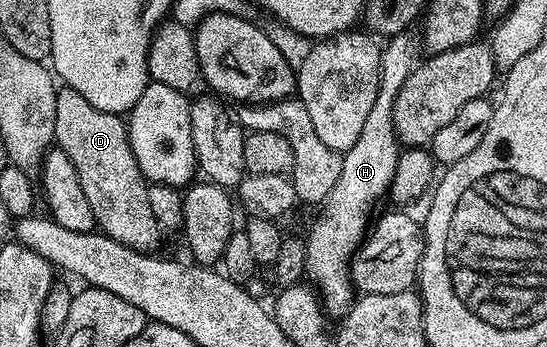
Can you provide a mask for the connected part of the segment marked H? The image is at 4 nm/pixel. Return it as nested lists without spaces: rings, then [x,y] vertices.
[[[412,30],[388,36],[386,43],[389,44],[380,48],[379,87],[375,103],[367,114],[358,141],[342,154],[339,181],[335,181],[335,185],[329,190],[329,198],[320,208],[321,216],[314,221],[309,237],[304,240],[305,270],[308,278],[313,278],[312,286],[329,317],[343,317],[355,302],[355,288],[349,279],[347,264],[367,234],[371,216],[374,214],[373,203],[379,202],[381,195],[383,199],[393,180],[402,152],[393,128],[395,97],[399,97],[399,89],[403,89],[403,81],[407,81],[407,77],[411,77],[411,73],[415,73],[415,69],[423,61],[420,38]]]

